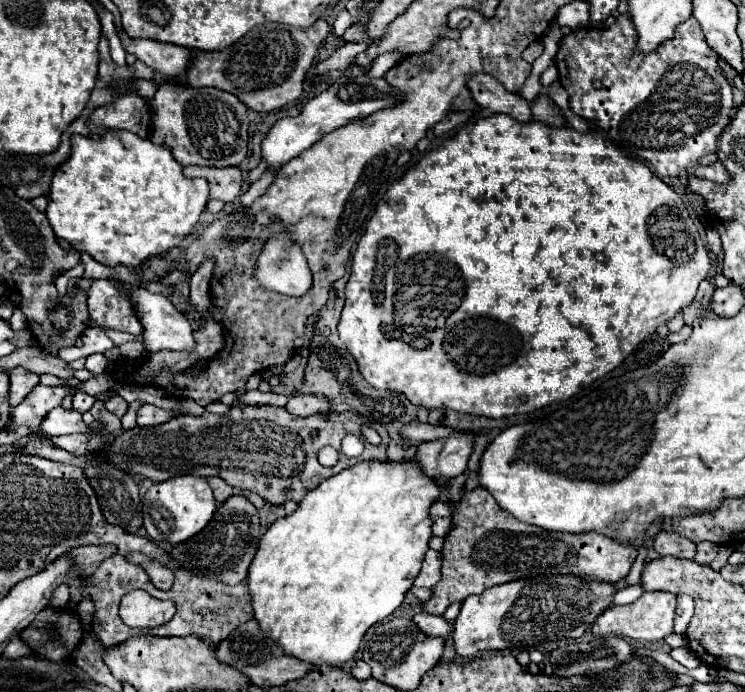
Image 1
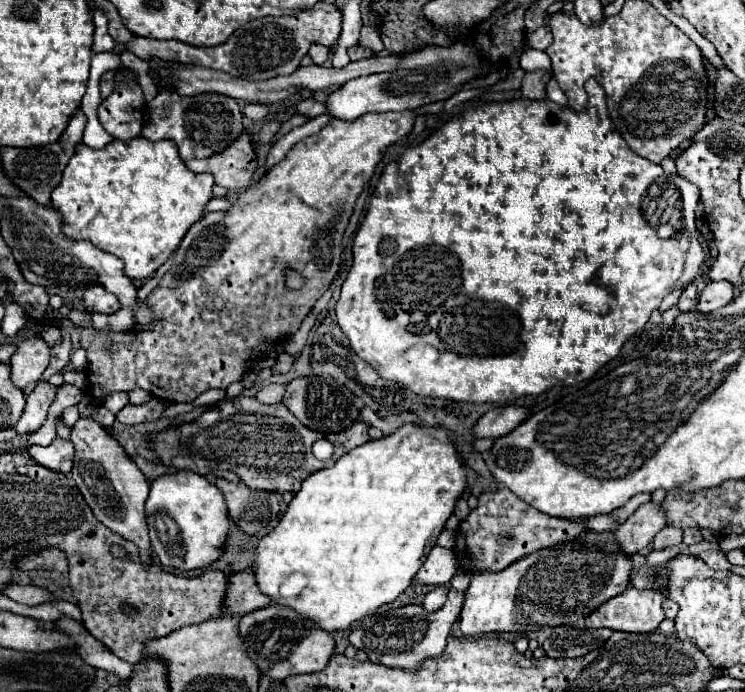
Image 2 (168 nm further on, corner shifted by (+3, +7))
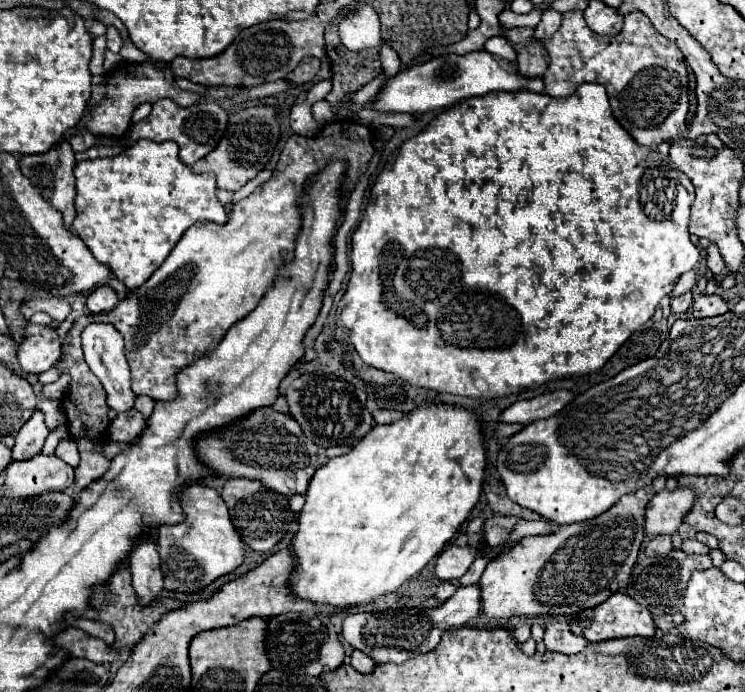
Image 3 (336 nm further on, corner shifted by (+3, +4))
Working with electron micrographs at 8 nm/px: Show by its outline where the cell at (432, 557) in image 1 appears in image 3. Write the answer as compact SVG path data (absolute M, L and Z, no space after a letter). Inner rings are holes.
M453 545L446 548L437 558L435 572L441 580L459 580L477 557L477 551L469 545L459 547Z

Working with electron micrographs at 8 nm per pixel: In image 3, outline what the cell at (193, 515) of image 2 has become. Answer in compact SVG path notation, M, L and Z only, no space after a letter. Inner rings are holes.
M193 484L181 494L181 506L185 510L185 522L177 526L163 526L157 532L157 550L161 554L161 570L165 576L165 590L169 592L201 592L205 590L213 580L235 572L243 560L245 560L245 544L239 540L239 534L235 532L227 506L223 504L223 498L209 486Z

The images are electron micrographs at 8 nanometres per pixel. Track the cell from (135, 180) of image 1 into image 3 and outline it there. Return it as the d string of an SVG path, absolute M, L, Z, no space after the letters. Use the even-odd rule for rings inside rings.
M139 140L135 146L127 148L115 158L95 158L83 160L75 166L77 196L75 208L77 218L73 222L73 232L89 246L93 256L111 268L113 276L121 280L129 290L139 288L147 278L163 264L183 232L195 222L215 222L225 224L227 212L215 196L215 176L213 174L193 174L177 156L175 142L153 142Z

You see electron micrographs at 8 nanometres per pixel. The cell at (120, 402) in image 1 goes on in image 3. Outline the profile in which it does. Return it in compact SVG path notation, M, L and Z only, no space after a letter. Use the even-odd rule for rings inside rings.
M89 324L81 332L81 346L83 346L85 362L89 366L107 366L107 368L97 370L97 376L107 392L109 408L113 408L115 412L131 410L133 402L135 402L135 394L131 390L131 374L129 374L129 366L127 366L127 360L123 354L123 336L119 332L115 332L115 328L111 324Z

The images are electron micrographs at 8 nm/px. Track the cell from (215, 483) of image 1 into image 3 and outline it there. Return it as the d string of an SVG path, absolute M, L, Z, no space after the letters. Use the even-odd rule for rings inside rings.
M231 478L223 486L223 500L229 508L231 522L241 536L241 540L255 552L269 552L275 548L283 538L285 542L291 540L295 534L297 524L297 514L289 508L289 496L283 496L275 490L269 490L263 486L259 480L249 480L249 478Z

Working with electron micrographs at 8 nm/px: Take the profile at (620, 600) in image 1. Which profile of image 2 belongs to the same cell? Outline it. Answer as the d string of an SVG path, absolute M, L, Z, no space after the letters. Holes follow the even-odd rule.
M681 543L677 545L677 547L653 550L647 556L646 561L650 566L661 566L666 564L671 558L675 557L675 555L678 555L679 553L688 554L688 552L690 552L690 549Z

